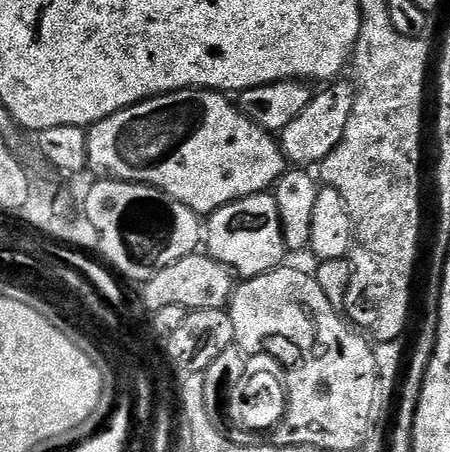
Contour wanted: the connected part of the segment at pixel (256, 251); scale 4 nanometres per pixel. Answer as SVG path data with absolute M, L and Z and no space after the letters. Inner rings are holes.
M268 191L255 193L211 214L206 221L206 252L244 279L281 268L286 246L275 196Z

